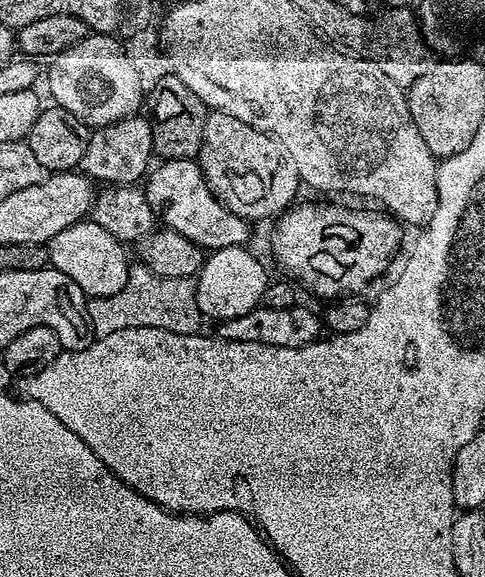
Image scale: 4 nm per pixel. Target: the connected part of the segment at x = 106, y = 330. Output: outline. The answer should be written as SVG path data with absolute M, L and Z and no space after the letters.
M143 266L128 269L126 286L113 296L98 296L88 301L88 313L93 337L114 334L114 330L130 330L138 326L170 330L174 334L197 335L201 331L202 315L196 301L196 286L192 280L171 280L154 274Z

